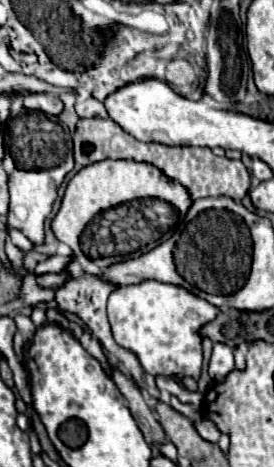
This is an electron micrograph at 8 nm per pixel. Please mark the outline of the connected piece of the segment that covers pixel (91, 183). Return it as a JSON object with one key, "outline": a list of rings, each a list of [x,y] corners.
{"outline":[[[105,159],[101,163],[93,163],[89,167],[83,167],[79,173],[75,173],[73,179],[69,181],[61,207],[55,215],[55,219],[51,221],[51,231],[61,243],[69,245],[73,249],[73,253],[81,259],[79,235],[95,215],[99,215],[101,211],[111,209],[115,205],[121,205],[125,201],[145,199],[145,197],[157,197],[157,199],[169,201],[179,211],[180,219],[187,214],[187,207],[191,201],[185,187],[181,187],[177,181],[165,177],[157,167],[153,167],[149,163],[137,163],[137,161],[125,161],[125,159],[119,159],[119,161]]]}

